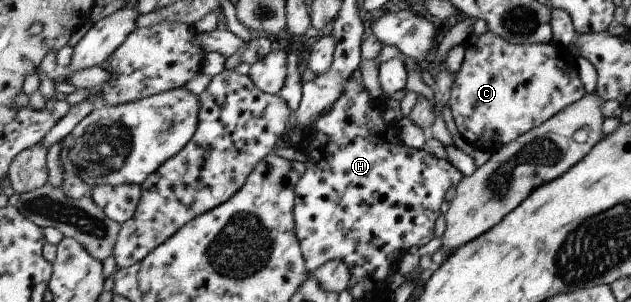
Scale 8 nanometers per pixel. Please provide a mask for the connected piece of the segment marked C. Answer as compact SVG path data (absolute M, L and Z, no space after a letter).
M489 31L479 36L469 33L463 45L465 56L459 70L455 72L448 106L460 140L474 150L483 150L489 154L495 152L503 144L515 140L569 104L577 102L584 94L577 72L577 57L569 51L569 47L552 41L545 44L513 44L512 41L501 40L501 36L495 36Z

